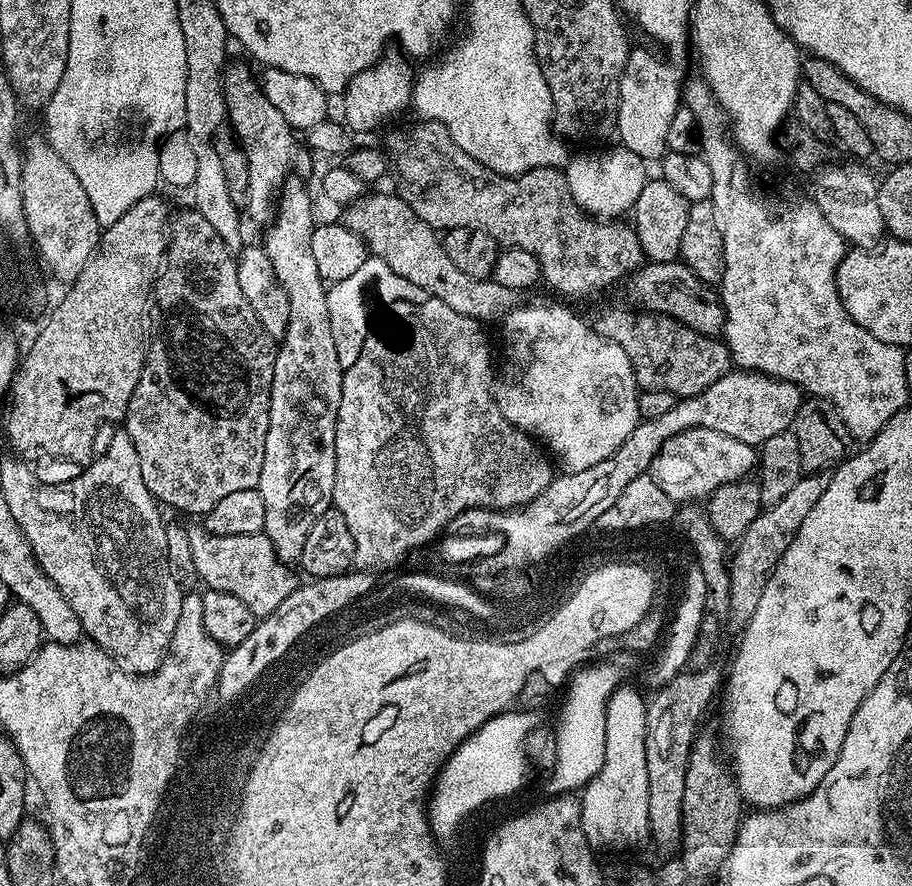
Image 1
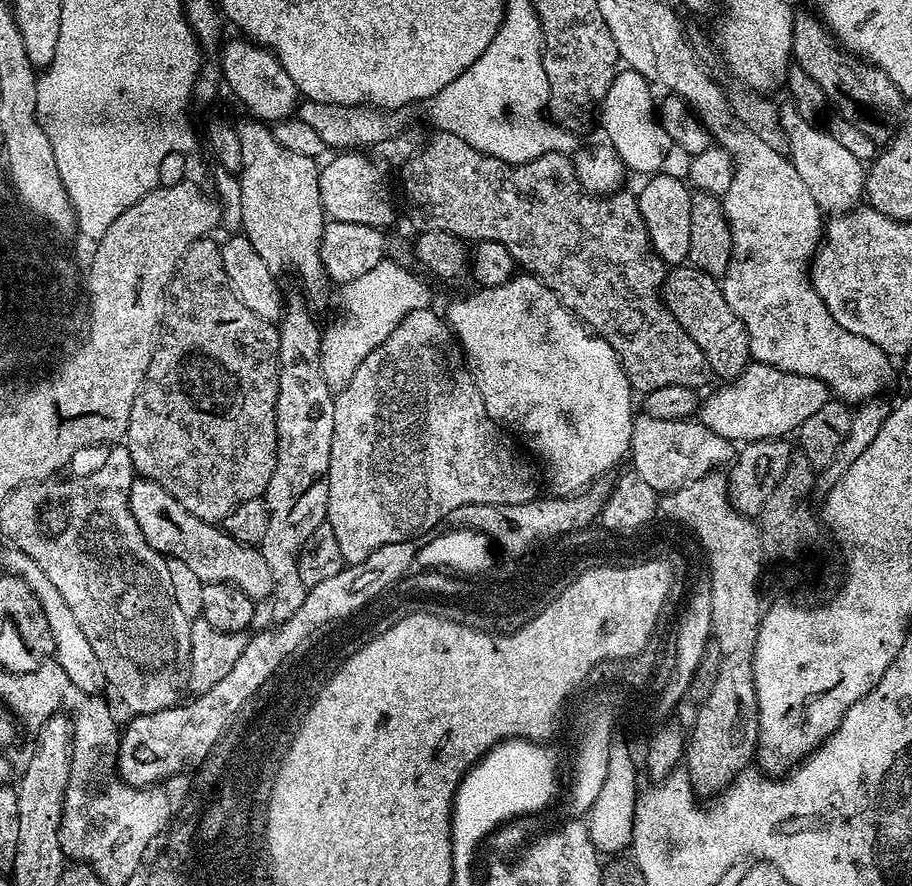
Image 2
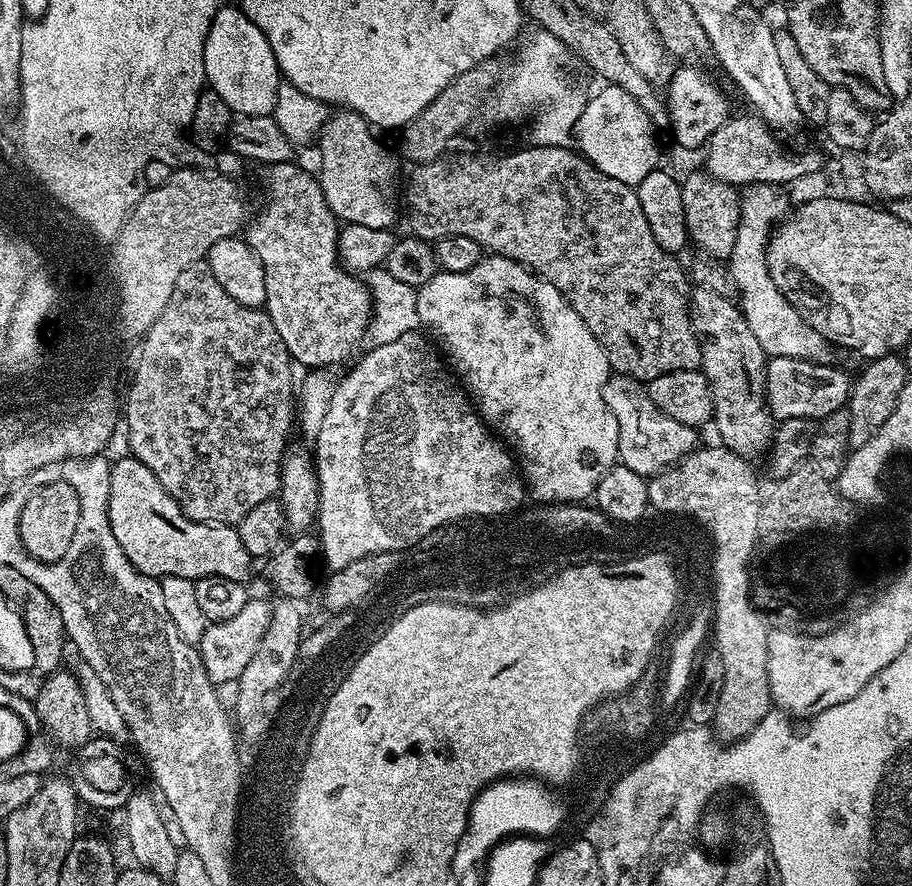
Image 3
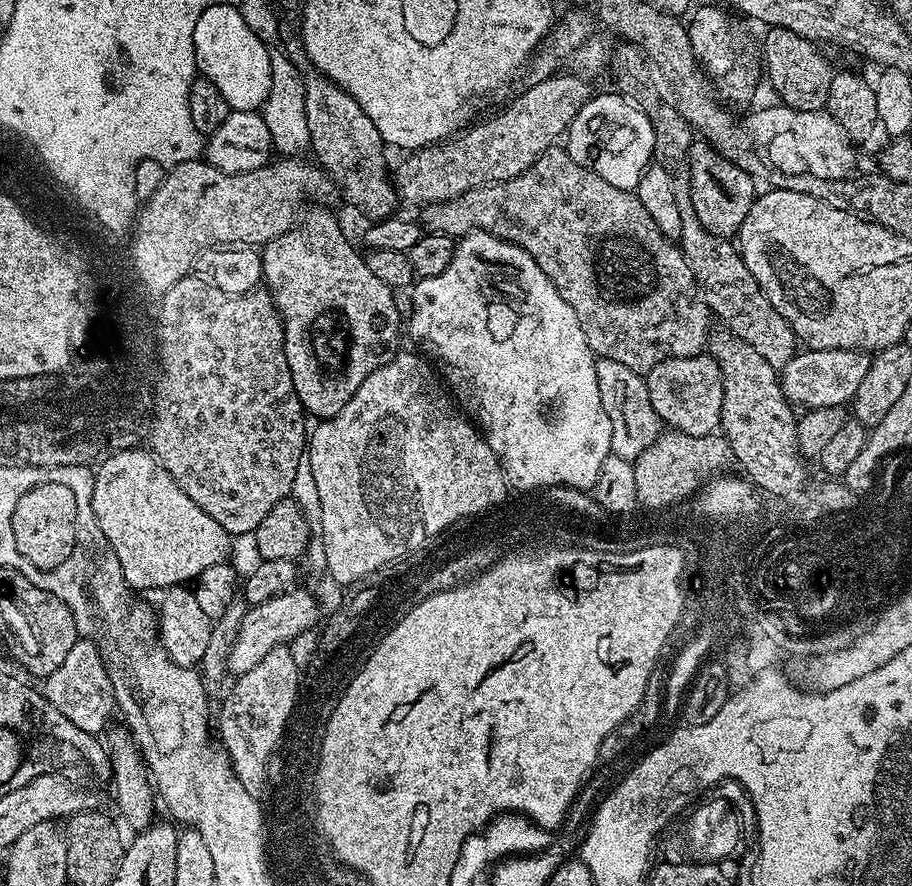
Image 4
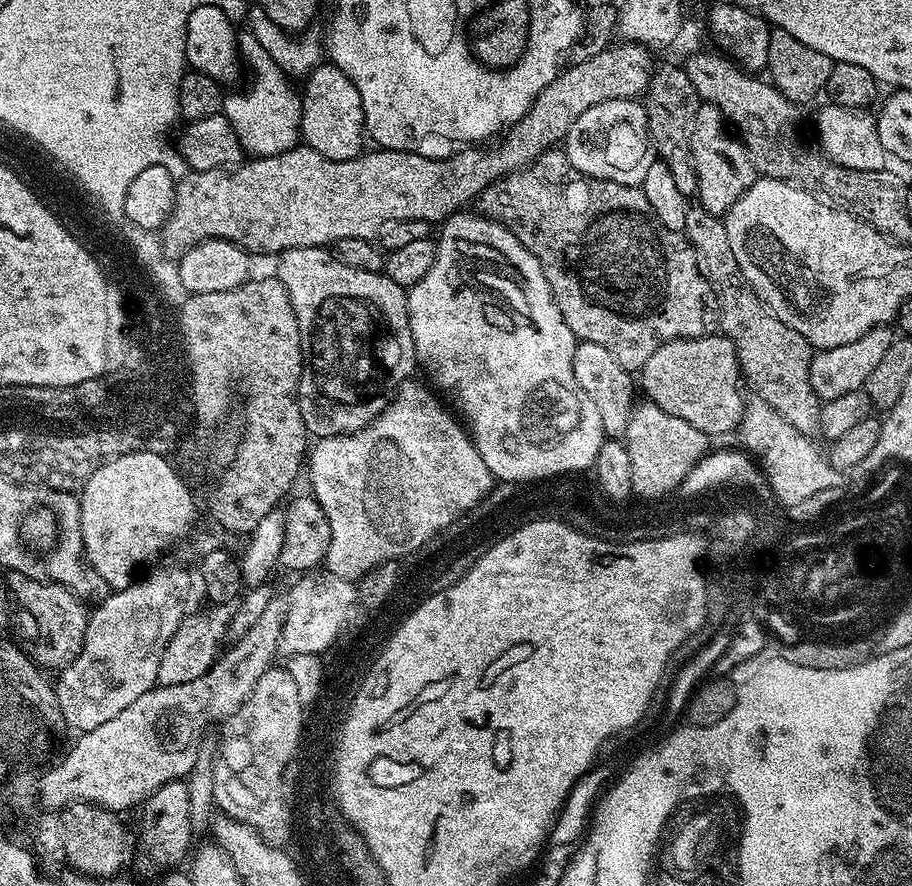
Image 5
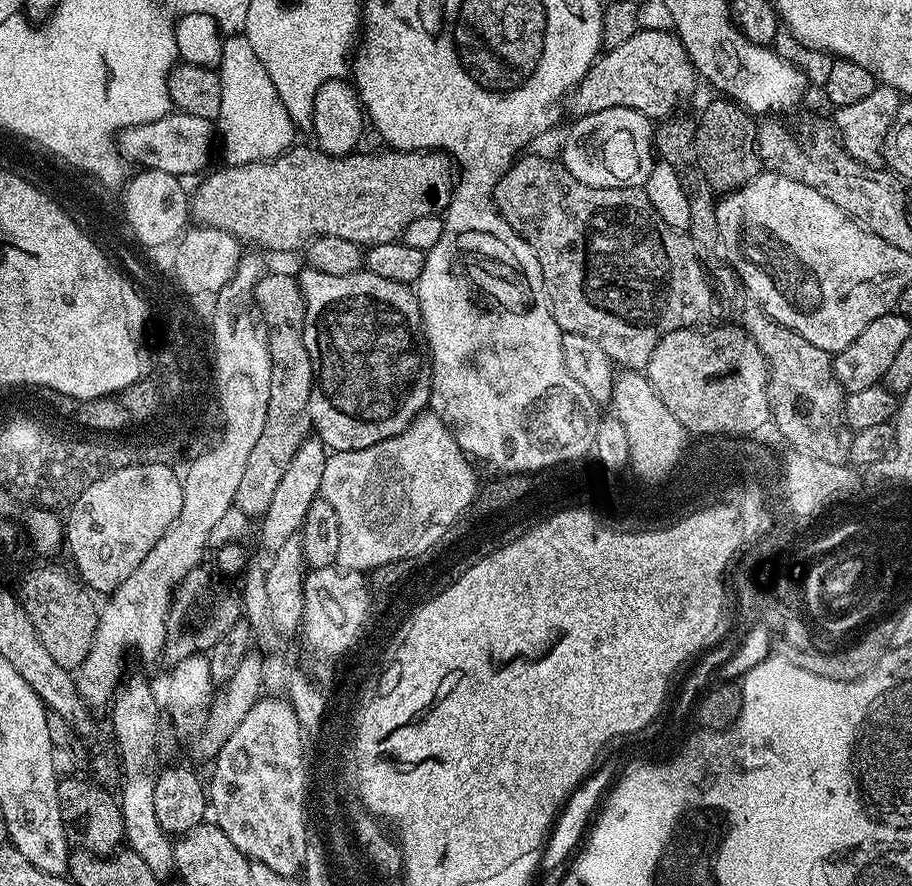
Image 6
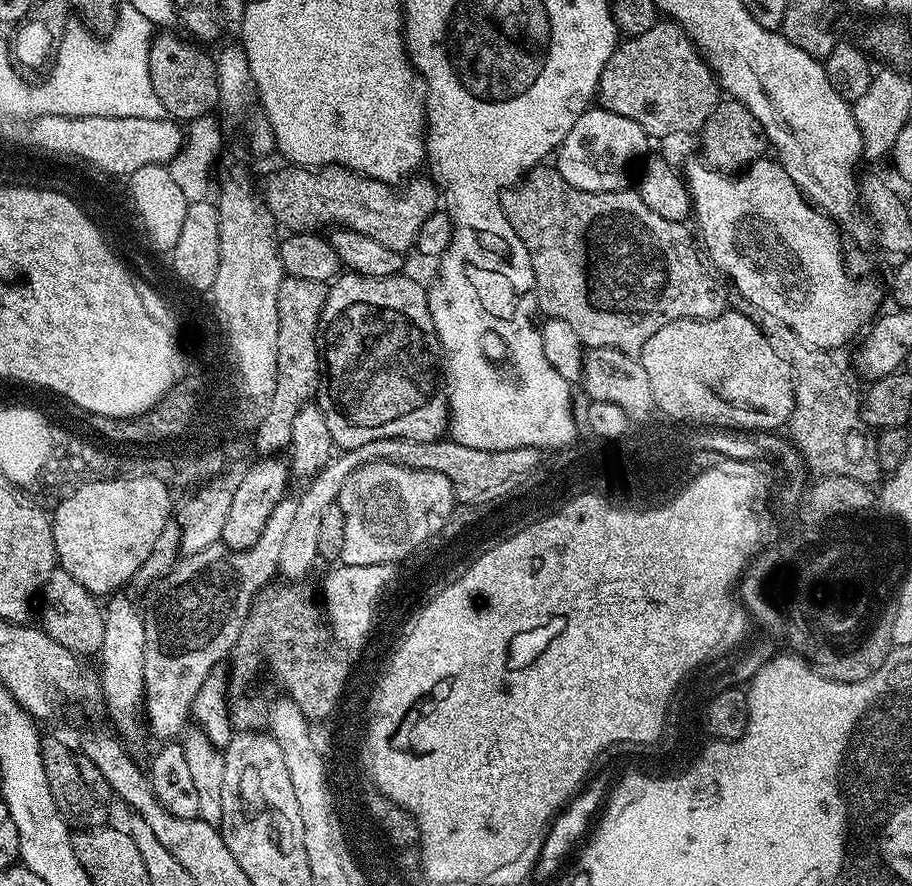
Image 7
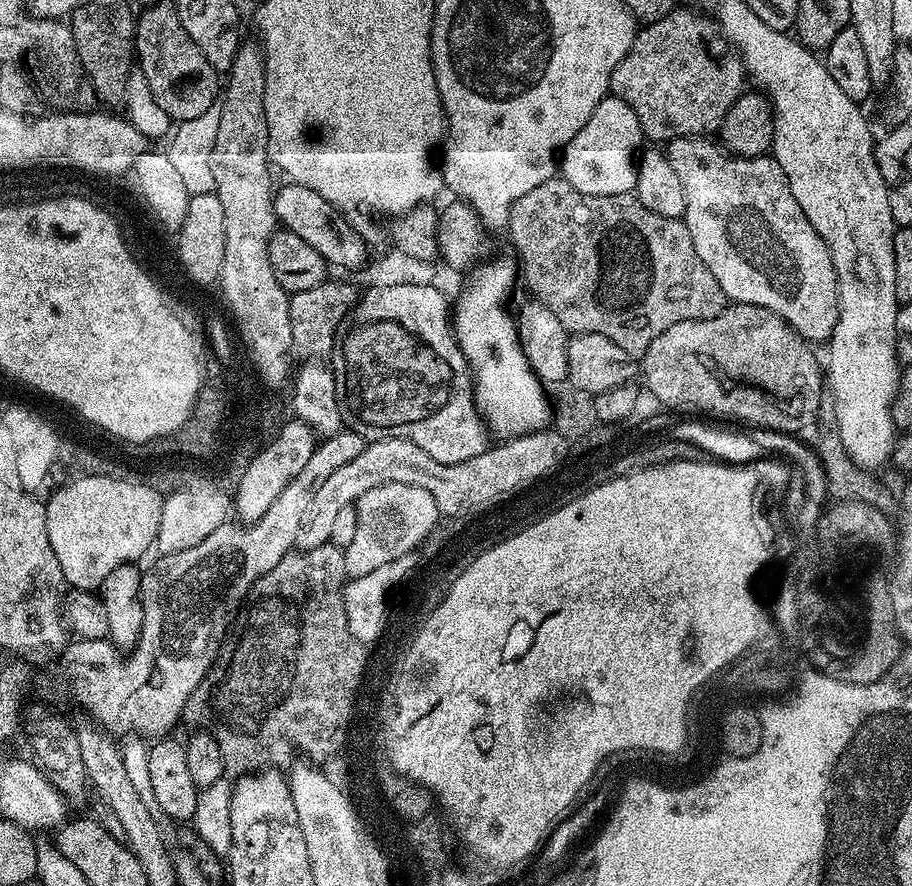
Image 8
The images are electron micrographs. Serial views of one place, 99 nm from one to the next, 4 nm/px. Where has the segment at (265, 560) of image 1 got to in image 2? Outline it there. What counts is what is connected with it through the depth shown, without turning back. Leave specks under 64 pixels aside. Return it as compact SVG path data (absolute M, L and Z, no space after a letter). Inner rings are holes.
M137 479L130 486L129 504L134 522L138 522L145 542L155 552L163 552L165 557L176 557L186 562L204 584L232 584L253 602L260 602L263 596L265 599L271 593L270 570L266 570L259 547L240 544L226 535L223 527L194 518L194 514L166 494L162 486L152 480Z

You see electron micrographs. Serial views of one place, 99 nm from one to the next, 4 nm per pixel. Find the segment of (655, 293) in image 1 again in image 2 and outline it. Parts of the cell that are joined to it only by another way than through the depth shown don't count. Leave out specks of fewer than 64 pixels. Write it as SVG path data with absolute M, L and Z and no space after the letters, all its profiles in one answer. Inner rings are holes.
M676 266L669 272L672 273L662 283L662 299L670 314L698 342L698 350L706 354L708 371L713 377L721 376L719 379L724 382L736 379L750 363L748 335L738 314L726 302L721 281L695 266Z

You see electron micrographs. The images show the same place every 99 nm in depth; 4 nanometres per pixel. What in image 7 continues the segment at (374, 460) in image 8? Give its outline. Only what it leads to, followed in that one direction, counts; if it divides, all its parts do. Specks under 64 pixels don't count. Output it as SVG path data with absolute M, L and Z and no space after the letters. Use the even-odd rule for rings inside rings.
M382 438L374 442L366 442L366 446L341 451L339 455L329 460L318 475L312 477L305 487L308 489L296 500L294 519L284 539L280 557L278 557L278 572L285 581L303 581L304 575L315 566L320 556L318 533L322 527L322 514L326 514L326 510L330 510L330 506L339 501L340 491L350 473L363 464L369 464L372 460L389 460L395 464L404 464L408 468L431 472L435 468L443 469L456 480L457 491L460 491L461 495L466 495L466 498L472 498L478 494L476 483L483 484L484 492L493 493L496 496L511 492L512 484L516 484L516 480L520 480L520 476L524 476L524 472L532 468L532 464L536 464L537 457L535 452L519 449L474 450L470 446L462 446L457 440L451 438L441 438L430 442Z

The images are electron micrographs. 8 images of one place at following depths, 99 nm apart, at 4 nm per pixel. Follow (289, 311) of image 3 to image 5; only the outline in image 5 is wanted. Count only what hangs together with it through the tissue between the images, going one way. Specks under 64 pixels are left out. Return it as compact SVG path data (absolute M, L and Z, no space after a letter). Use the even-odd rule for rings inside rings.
M327 247L291 248L279 253L276 264L275 279L282 282L286 294L290 298L290 306L294 308L294 318L298 318L298 330L300 331L300 352L304 355L304 366L300 370L300 379L296 385L296 399L300 402L300 413L304 419L304 425L309 437L323 438L326 436L346 436L349 432L357 432L371 424L381 412L384 411L390 397L401 384L409 379L412 371L417 371L418 361L414 338L410 334L410 322L408 321L408 293L398 282L394 282L383 271L367 272L358 270L354 266L346 266Z

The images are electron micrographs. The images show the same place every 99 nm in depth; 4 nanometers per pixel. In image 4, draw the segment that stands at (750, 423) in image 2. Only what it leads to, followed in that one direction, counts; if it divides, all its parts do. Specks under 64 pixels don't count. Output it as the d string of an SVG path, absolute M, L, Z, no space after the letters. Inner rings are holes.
M811 350L797 351L796 355L779 369L780 389L789 404L799 406L805 404L805 409L821 408L822 406L847 405L854 398L862 378L866 378L866 370L870 370L872 356L866 352L854 350Z

